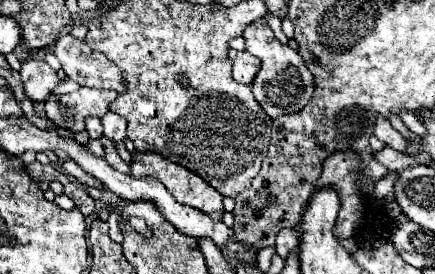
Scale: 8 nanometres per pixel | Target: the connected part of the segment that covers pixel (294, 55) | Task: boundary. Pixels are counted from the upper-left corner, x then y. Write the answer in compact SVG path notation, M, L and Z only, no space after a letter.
M264 18L248 24L248 28L244 30L244 40L246 40L246 50L262 60L262 66L252 82L254 98L258 100L262 110L270 118L300 112L312 100L312 94L316 88L314 76L306 68L306 62L302 60L302 56L298 52L294 52L290 46L280 44L278 38L274 36L274 32L270 30L270 26L264 22Z

